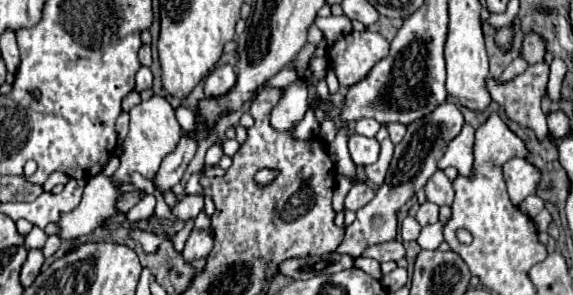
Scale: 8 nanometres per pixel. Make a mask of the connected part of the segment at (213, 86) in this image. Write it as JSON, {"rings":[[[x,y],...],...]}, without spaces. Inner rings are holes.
{"rings":[[[218,64],[208,78],[204,80],[204,92],[208,98],[216,98],[220,94],[226,94],[228,90],[232,90],[232,86],[236,84],[236,74],[234,68],[230,64]]]}

